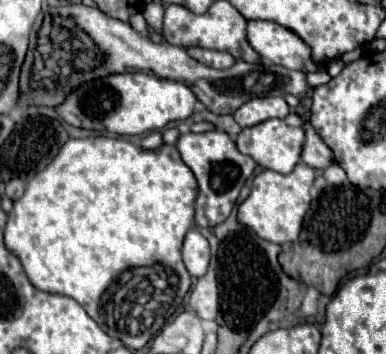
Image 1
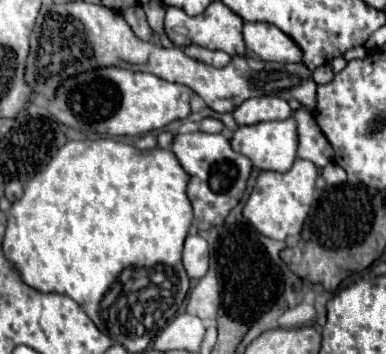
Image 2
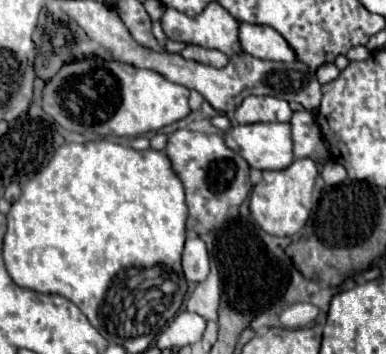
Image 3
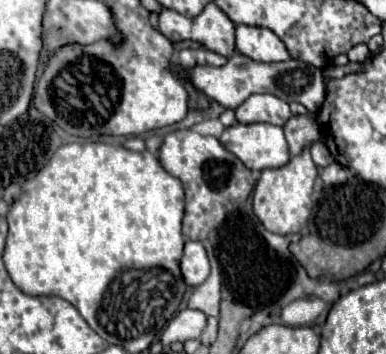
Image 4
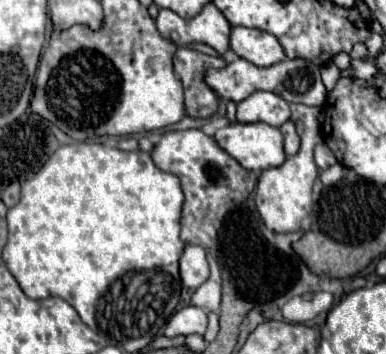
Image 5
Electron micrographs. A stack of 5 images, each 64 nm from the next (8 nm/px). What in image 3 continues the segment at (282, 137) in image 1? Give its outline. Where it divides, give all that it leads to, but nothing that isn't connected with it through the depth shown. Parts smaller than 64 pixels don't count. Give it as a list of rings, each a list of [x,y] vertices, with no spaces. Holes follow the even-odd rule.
[[[288,122],[234,124],[224,134],[226,146],[242,154],[250,168],[284,170],[292,164],[292,132]]]

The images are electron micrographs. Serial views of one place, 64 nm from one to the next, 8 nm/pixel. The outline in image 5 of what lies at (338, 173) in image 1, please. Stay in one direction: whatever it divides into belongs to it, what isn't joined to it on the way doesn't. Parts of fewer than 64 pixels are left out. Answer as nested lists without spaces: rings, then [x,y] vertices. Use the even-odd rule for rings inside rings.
[[[334,164],[334,166],[320,172],[320,180],[324,182],[324,186],[334,186],[342,178],[344,178],[344,166],[342,164]]]

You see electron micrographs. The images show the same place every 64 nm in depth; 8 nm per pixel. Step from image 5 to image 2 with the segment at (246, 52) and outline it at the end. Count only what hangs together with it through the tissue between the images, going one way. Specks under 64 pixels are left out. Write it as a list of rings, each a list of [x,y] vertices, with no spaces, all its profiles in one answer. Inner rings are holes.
[[[246,22],[244,24],[244,42],[250,52],[266,62],[298,64],[302,62],[300,46],[280,28],[266,22]]]

